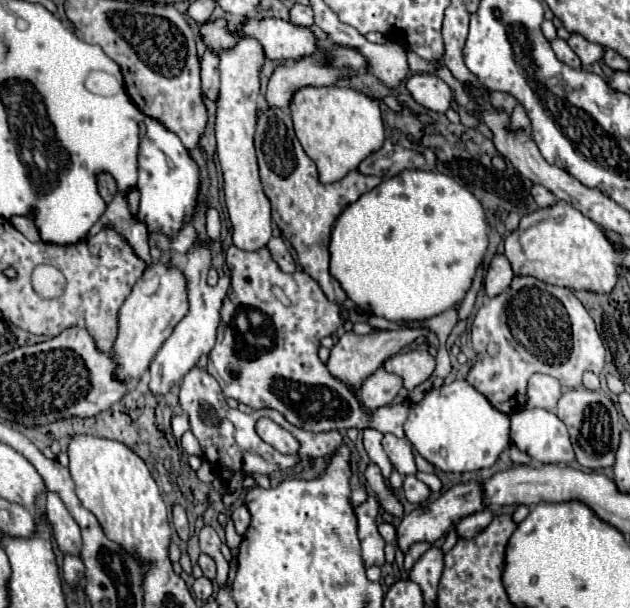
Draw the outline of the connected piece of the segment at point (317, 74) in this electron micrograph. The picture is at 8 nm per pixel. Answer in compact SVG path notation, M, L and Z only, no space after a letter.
M334 42L318 46L318 52L304 56L294 62L282 62L276 66L274 74L270 76L268 88L266 88L266 102L270 108L288 108L292 94L302 86L332 86L344 76L354 76L358 70L368 70L366 58L356 50L348 46L338 46Z

